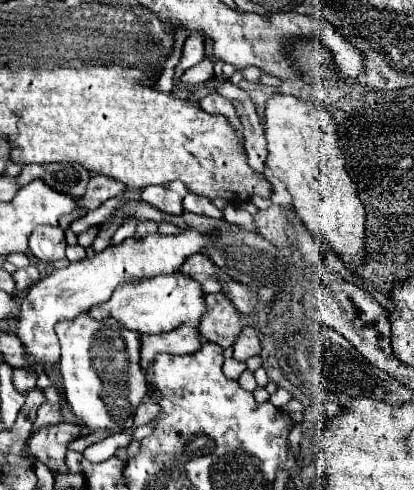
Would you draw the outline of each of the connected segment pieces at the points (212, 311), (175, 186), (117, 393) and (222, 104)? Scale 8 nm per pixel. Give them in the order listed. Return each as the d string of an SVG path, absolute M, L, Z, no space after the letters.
M222 292L206 294L206 312L200 318L198 332L204 340L222 348L230 348L242 332L240 312Z
M170 182L164 186L148 186L142 190L140 200L152 204L154 208L166 212L166 214L180 214L182 212L182 200L188 194L184 190L182 182Z
M84 312L76 320L56 324L56 336L62 348L60 372L64 394L80 426L84 426L88 434L100 430L110 434L132 430L134 412L146 394L140 368L140 334L116 326L110 318L96 322Z
M210 92L208 96L204 96L198 106L200 106L204 112L208 112L208 114L222 114L222 116L226 116L228 122L230 122L230 126L232 126L238 134L242 134L242 126L240 126L240 120L236 118L236 112L232 110L232 102L228 102L228 100L226 100L224 96L220 96L218 92Z

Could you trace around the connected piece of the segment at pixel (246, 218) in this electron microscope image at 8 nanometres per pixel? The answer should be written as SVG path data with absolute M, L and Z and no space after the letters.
M226 206L224 210L222 210L222 214L224 214L224 220L226 222L230 222L230 224L236 224L236 226L242 226L242 228L250 228L252 226L252 216L246 212L246 210L242 210L242 208L238 208L238 206Z

